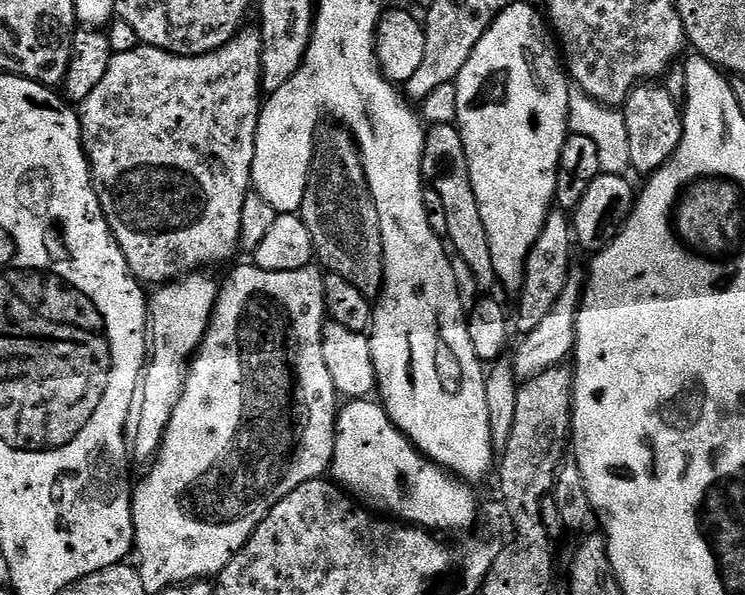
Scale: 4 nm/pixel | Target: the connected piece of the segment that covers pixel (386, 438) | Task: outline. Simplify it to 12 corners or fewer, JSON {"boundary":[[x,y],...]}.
{"boundary":[[383,403],[336,414],[330,476],[436,534],[477,523],[471,487],[422,455]]}

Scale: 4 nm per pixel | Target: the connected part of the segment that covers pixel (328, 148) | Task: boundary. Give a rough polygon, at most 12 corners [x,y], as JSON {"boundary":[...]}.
{"boundary":[[352,133],[316,137],[299,217],[321,269],[384,286],[380,219]]}

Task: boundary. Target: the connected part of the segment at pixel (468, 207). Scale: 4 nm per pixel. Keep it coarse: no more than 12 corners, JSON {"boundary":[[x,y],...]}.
{"boundary":[[455,124],[427,129],[420,175],[477,289],[497,279]]}

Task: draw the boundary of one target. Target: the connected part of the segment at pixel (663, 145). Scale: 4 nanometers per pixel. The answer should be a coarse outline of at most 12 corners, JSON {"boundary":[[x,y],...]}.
{"boundary":[[656,82],[622,105],[631,171],[651,174],[678,150],[681,105]]}

